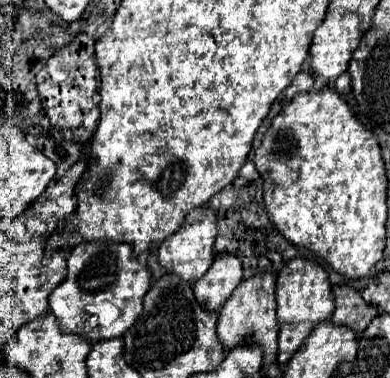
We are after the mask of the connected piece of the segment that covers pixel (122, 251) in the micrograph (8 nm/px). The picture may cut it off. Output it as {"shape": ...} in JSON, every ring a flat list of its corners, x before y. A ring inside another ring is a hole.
{"shape":[[87,241,71,251,67,267,69,267,67,277,49,295,49,307,59,319,63,331,85,335,89,337,91,343,123,335,127,327,135,323,139,311,143,311,143,295,151,285,151,271,147,265,139,263,139,259,133,255,133,247,121,241],[99,301,113,303,119,309,119,319,109,327,93,329,87,325,85,307,89,303,99,303]]}

